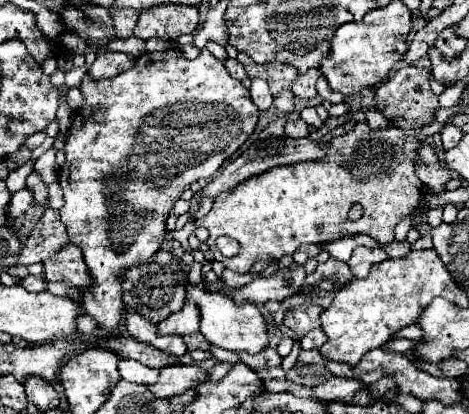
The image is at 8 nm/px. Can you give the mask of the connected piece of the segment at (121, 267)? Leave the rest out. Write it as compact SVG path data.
M168 49L168 51L160 51L160 53L144 53L136 59L134 67L112 77L112 79L102 79L102 81L92 81L88 75L82 79L80 83L80 91L84 93L84 105L76 111L76 117L72 121L72 127L66 135L66 163L58 169L58 183L64 191L64 207L60 209L60 217L62 223L66 225L72 243L76 243L82 249L84 255L84 263L88 267L88 275L90 275L90 285L82 291L82 305L86 315L90 315L92 319L98 321L98 329L100 335L108 335L112 333L122 319L124 313L124 301L122 301L122 283L124 283L124 273L128 269L132 269L134 265L138 265L140 261L150 261L156 251L160 249L160 243L166 237L166 227L164 221L168 217L168 213L172 211L172 205L180 199L182 191L186 191L194 181L198 179L208 179L212 177L220 165L252 135L252 131L256 129L258 123L258 107L252 103L250 93L242 87L240 81L234 81L228 71L224 69L222 61L218 61L208 49L202 49L200 55L196 59L186 59L184 53L180 49Z

